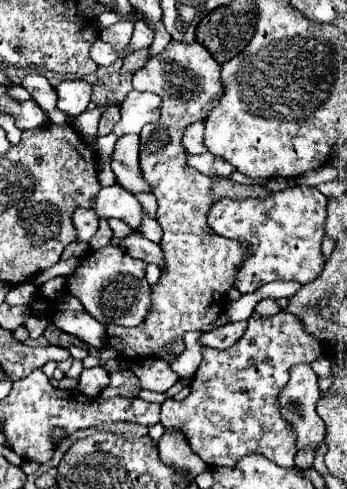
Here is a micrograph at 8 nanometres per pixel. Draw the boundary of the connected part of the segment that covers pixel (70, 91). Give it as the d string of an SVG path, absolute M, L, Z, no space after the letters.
M65 79L57 87L57 109L63 113L77 117L83 113L91 101L91 85L83 79Z

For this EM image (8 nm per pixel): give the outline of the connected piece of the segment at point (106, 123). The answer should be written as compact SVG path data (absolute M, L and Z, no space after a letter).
M107 101L103 105L103 115L101 115L101 121L99 121L99 135L111 133L117 119L119 119L119 103L117 101Z

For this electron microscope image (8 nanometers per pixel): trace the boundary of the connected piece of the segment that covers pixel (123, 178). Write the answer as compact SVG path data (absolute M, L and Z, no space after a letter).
M123 135L117 139L111 155L111 167L117 183L127 191L151 191L139 171L139 135Z

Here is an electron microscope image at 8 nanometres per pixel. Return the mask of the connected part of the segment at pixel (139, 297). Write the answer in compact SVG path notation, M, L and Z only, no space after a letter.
M109 245L83 257L77 275L69 277L67 293L75 295L83 303L85 311L93 315L99 323L135 327L145 319L149 309L151 285L145 279L145 267L147 265L143 261L137 261L125 251Z

